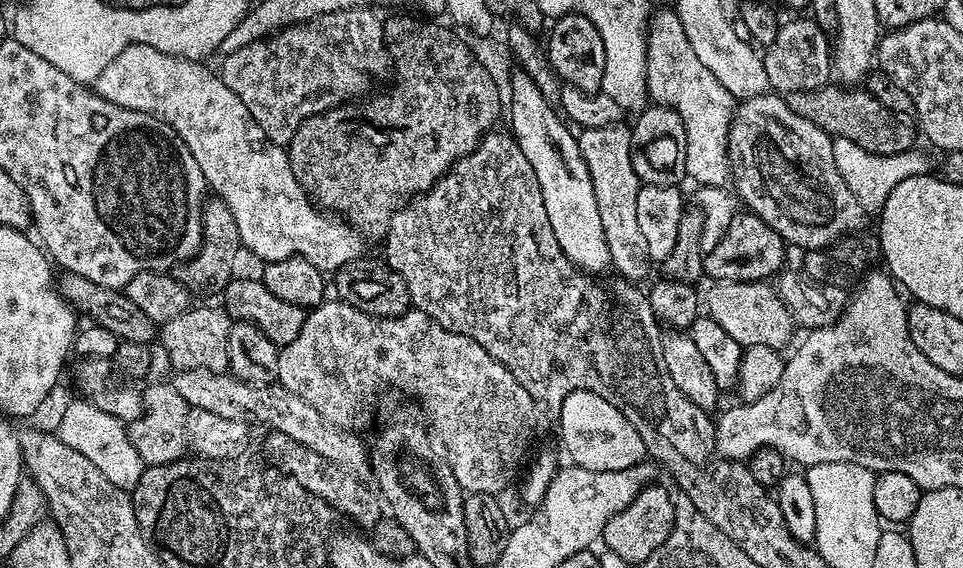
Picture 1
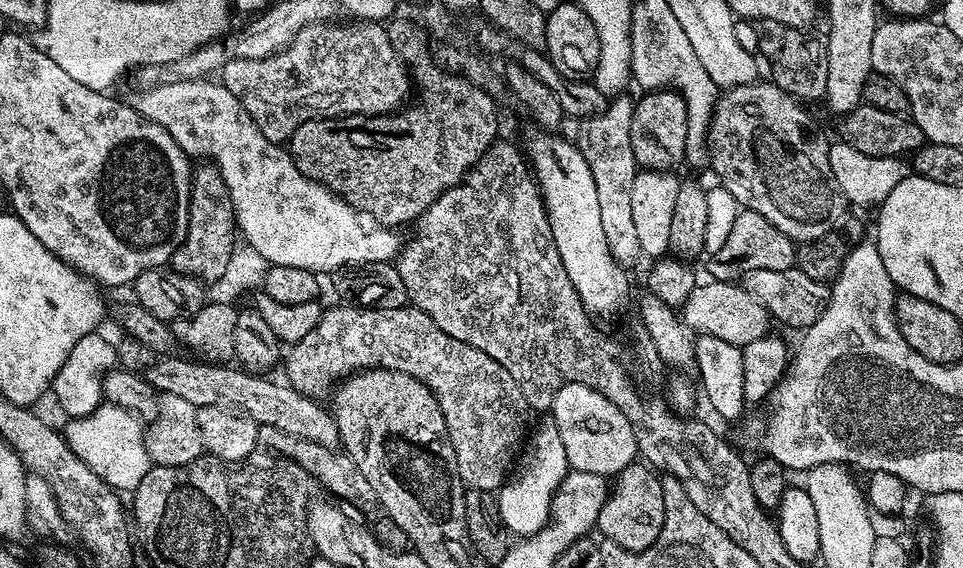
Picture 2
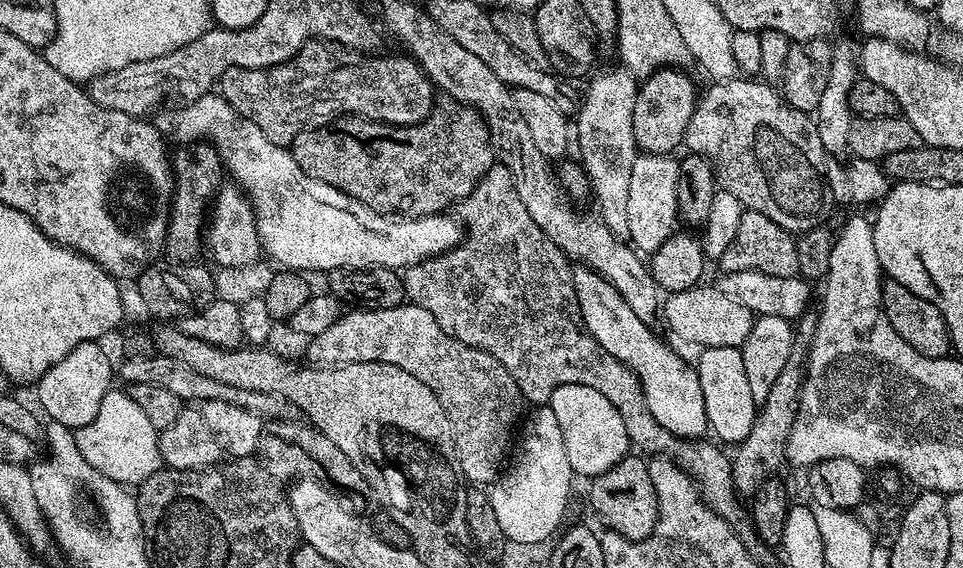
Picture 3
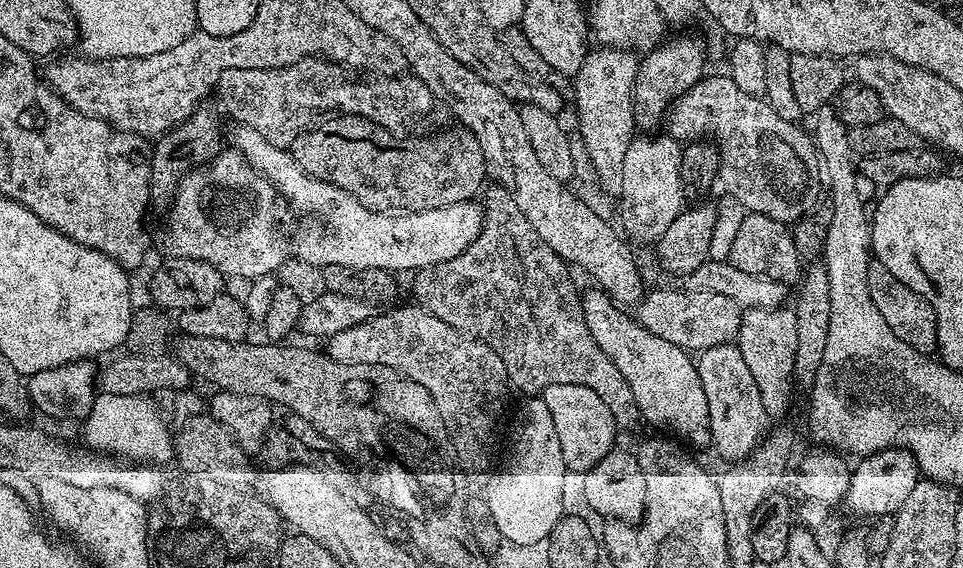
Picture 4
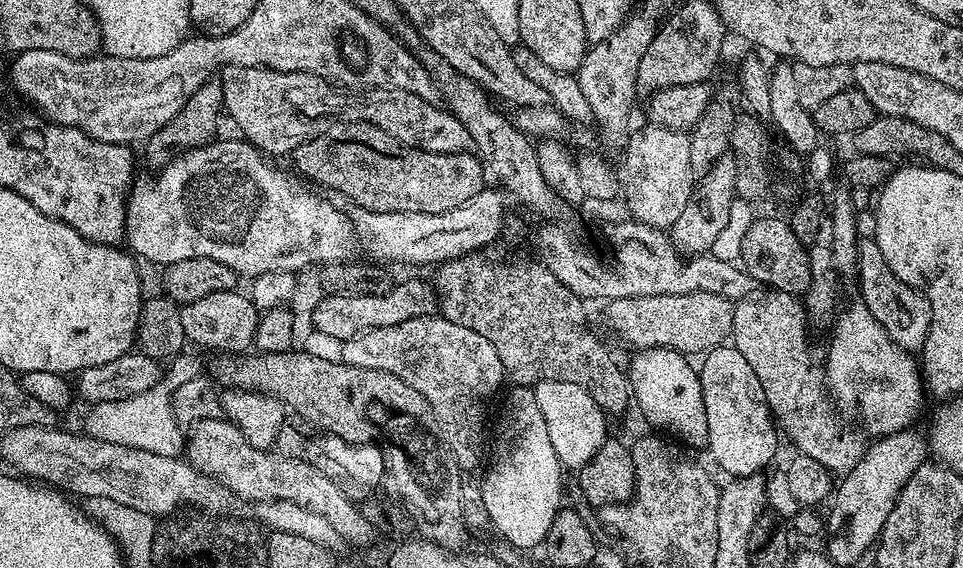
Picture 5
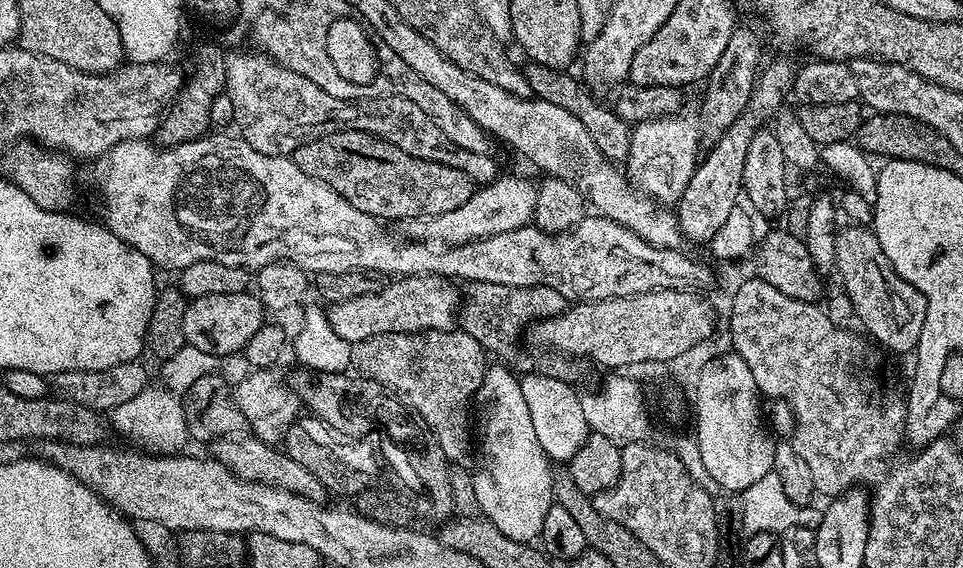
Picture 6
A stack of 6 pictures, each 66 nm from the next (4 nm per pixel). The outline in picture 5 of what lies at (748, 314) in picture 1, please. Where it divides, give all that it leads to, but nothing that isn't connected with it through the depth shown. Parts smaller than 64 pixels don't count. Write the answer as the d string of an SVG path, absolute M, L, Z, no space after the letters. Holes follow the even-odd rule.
M695 292L694 294L654 294L653 296L631 296L613 300L607 305L608 324L616 331L616 336L632 350L641 348L672 348L685 354L703 354L710 348L723 345L729 339L732 330L733 301L718 294Z

